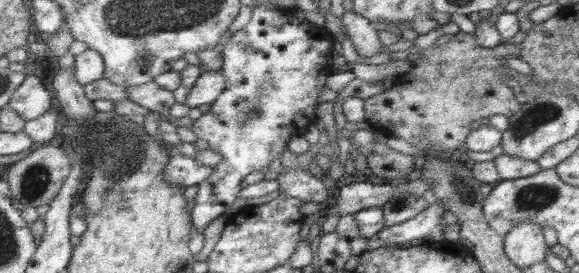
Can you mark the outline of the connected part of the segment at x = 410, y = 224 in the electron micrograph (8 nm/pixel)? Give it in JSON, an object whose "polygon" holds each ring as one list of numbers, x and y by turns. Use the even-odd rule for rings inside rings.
{"polygon":[[440,202,428,203,426,209,412,218,391,225,384,226,375,233,374,238,380,239,386,244,400,245,406,241,422,242,428,239,438,241,441,239,441,229,445,226,440,224,441,216,445,213,444,206]]}

